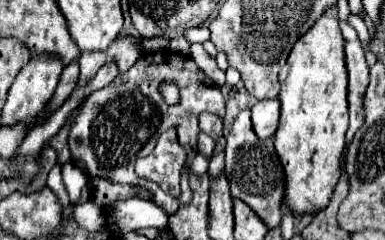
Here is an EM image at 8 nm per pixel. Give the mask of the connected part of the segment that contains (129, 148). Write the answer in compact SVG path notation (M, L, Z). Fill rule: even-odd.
M174 51L142 53L130 71L116 75L108 87L94 91L78 109L78 115L74 117L68 133L72 159L82 161L90 177L104 177L120 185L148 189L150 191L148 199L168 215L172 215L178 209L178 203L188 203L192 197L188 179L182 181L182 195L174 199L170 195L164 195L162 191L154 191L150 181L140 179L134 173L134 161L136 157L148 155L152 151L152 145L158 141L162 129L166 131L170 127L176 127L178 141L188 153L188 163L192 163L194 155L198 153L198 133L200 133L198 115L202 111L212 111L224 117L224 99L220 87L210 77L200 73L200 69L196 69L196 63L192 59L184 59L184 55ZM164 79L174 79L178 83L180 87L178 105L170 107L160 97L158 87Z

